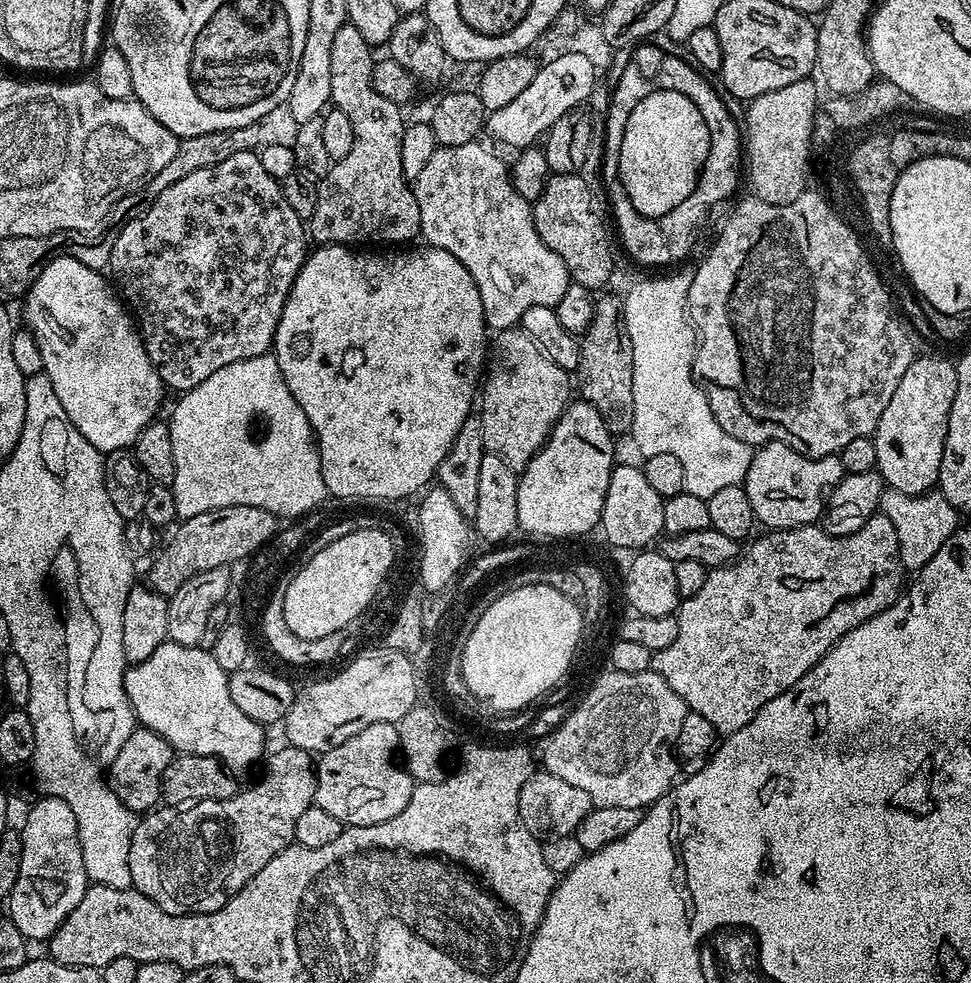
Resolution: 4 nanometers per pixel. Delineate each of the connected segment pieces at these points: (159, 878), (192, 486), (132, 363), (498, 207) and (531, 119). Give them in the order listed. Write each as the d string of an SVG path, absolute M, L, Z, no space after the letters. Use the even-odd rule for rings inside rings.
M283 746L272 757L268 769L257 784L237 791L225 800L201 800L191 806L160 806L139 817L134 830L134 842L130 842L130 878L136 891L146 894L162 910L179 916L191 916L193 912L213 912L222 906L270 858L274 858L294 841L294 826L307 808L313 807L316 798L316 769L313 753Z
M267 352L254 358L243 359L242 362L231 363L230 366L224 366L220 370L216 370L214 374L210 374L205 382L200 382L198 386L183 393L177 400L179 401L171 418L168 418L168 425L171 430L175 466L174 482L170 487L174 494L175 512L180 520L189 520L195 515L206 513L208 510L224 509L226 506L256 506L259 509L280 515L295 514L299 511L307 515L314 506L318 505L325 497L327 498L328 491L325 480L322 478L321 460L315 432L312 430L312 424L306 418L302 406L298 406L294 394L290 394L290 390L278 370L278 362L273 353ZM256 428L260 428L260 432L264 432L264 436L260 436L260 444L256 444L256 440L252 440L252 436L256 436Z
M59 256L44 267L42 274L38 274L38 278L23 297L22 305L24 304L24 320L28 323L25 324L27 331L34 334L34 338L38 342L38 350L42 350L43 375L50 378L50 382L54 386L54 394L58 394L58 402L62 402L62 410L66 410L70 422L74 422L74 426L80 431L82 438L86 438L86 442L90 442L90 446L94 446L101 454L107 454L116 452L119 448L131 449L135 445L138 434L142 430L146 430L146 426L157 419L159 412L156 411L159 410L160 403L164 400L166 389L163 382L160 381L158 370L150 362L144 338L140 335L140 329L135 319L122 303L121 297L115 291L112 293L108 289L107 282L100 275L101 273L97 269L78 262L72 256Z
M471 140L462 146L438 146L434 154L430 154L430 162L426 162L422 174L418 174L414 191L420 215L420 236L428 239L425 241L431 247L454 254L454 258L470 270L470 278L474 278L478 294L482 294L484 323L489 329L515 328L526 310L534 306L555 308L562 294L566 294L570 283L566 262L538 238L532 204L514 190L509 165L503 164L480 142Z
M564 52L557 60L540 64L538 74L534 74L534 82L514 98L514 102L502 106L502 110L487 113L486 128L496 140L509 144L515 150L523 150L535 145L552 129L554 122L562 118L572 108L579 108L597 87L596 68L592 60L584 52Z

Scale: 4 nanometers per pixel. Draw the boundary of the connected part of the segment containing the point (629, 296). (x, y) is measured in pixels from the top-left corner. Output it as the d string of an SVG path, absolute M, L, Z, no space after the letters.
M672 272L669 276L652 276L649 280L640 280L633 286L629 292L623 293L624 297L624 325L628 331L630 338L630 346L634 353L634 418L632 419L632 427L630 429L630 437L636 443L636 448L640 451L641 457L653 456L654 454L674 454L674 458L678 458L678 462L682 462L682 466L686 470L686 482L684 483L684 491L690 494L698 494L698 498L703 500L710 499L718 490L722 490L725 486L734 486L735 484L743 485L746 478L746 470L750 468L753 445L742 442L738 438L734 438L730 434L726 434L722 430L722 426L718 426L716 415L710 410L710 402L706 398L706 394L701 390L700 385L692 379L692 355L696 352L696 334L692 327L692 321L688 318L688 295L690 294L690 282L692 281L692 272Z

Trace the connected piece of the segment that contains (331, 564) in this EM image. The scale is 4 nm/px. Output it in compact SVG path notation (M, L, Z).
M363 531L350 533L345 537L331 542L324 550L319 550L308 561L301 563L300 568L294 574L285 592L285 620L286 626L302 639L320 639L335 631L346 627L348 623L358 618L367 607L370 606L368 596L376 590L378 577L384 574L386 558L389 551L386 550L389 536L379 534L366 534Z

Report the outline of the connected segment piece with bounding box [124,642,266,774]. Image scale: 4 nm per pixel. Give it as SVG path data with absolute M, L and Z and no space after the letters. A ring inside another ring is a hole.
M165 642L146 658L146 662L131 665L124 673L124 689L132 707L132 713L143 727L156 732L177 753L190 756L213 756L218 758L225 768L233 773L241 774L247 768L252 768L265 755L264 732L265 725L254 722L254 718L246 718L238 706L234 706L234 698L230 698L228 685L229 673L214 662L211 651L207 647L182 646Z

